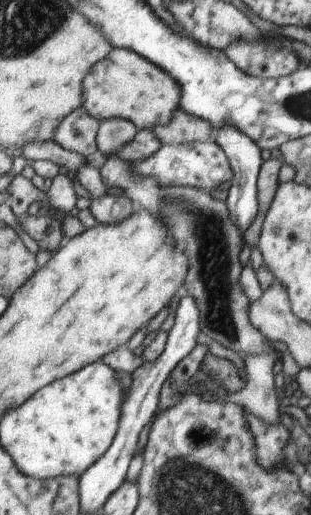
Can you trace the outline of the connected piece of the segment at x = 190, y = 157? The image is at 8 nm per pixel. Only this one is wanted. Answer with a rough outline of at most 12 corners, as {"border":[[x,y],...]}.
{"border":[[218,143],[160,144],[128,162],[160,186],[210,191],[233,178]]}

